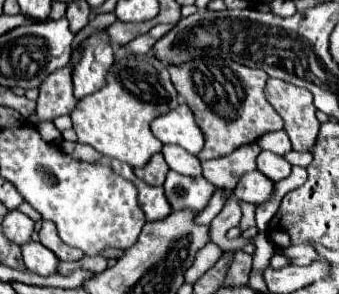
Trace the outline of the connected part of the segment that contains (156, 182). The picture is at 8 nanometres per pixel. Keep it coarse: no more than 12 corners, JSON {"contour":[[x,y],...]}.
{"contour":[[154,154],[146,166],[134,168],[140,180],[162,186],[168,170],[162,154]]}

